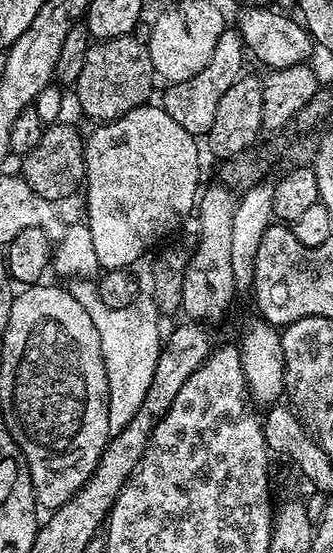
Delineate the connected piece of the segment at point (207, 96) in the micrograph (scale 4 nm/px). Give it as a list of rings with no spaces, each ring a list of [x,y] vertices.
[[[226,29],[221,33],[216,48],[208,55],[208,64],[188,80],[170,84],[161,99],[161,106],[177,124],[187,129],[188,133],[196,137],[206,136],[207,131],[213,129],[213,120],[221,96],[227,92],[229,85],[233,85],[239,76],[244,74],[243,55],[245,56],[245,48],[238,30]]]

